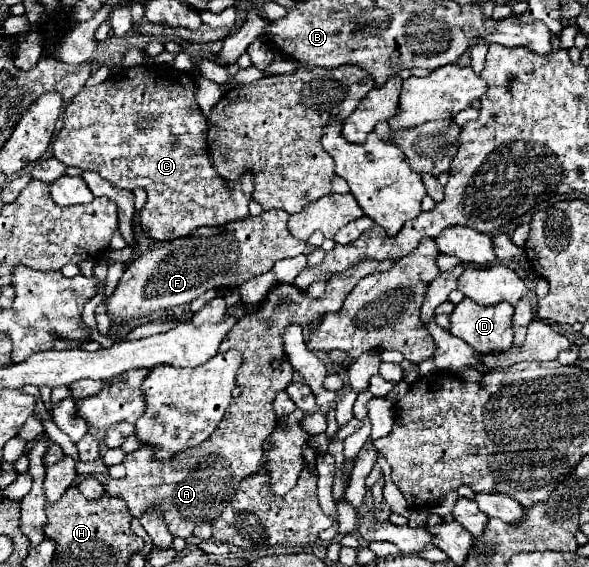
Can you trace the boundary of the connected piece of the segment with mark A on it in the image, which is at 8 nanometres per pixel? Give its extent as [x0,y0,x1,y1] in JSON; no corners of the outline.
[112,258,394,538]

